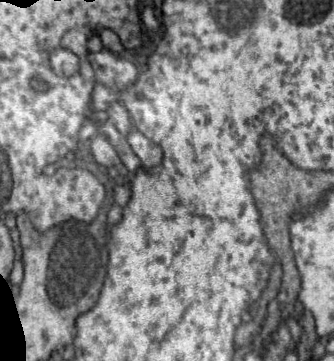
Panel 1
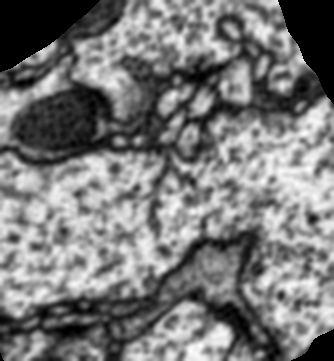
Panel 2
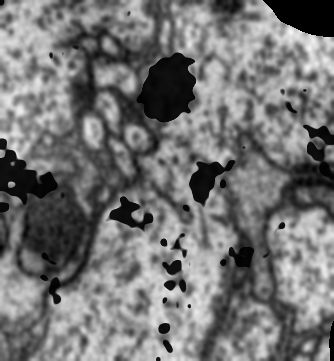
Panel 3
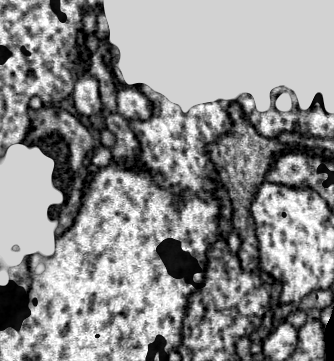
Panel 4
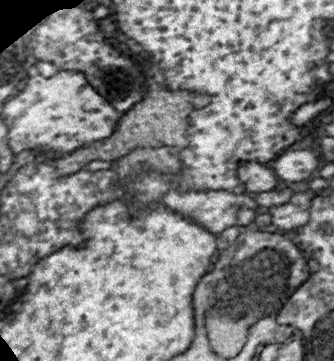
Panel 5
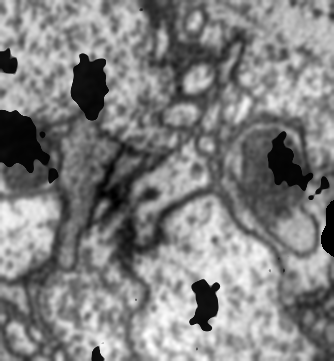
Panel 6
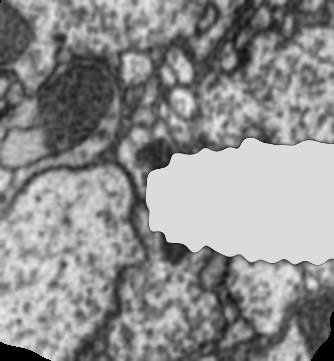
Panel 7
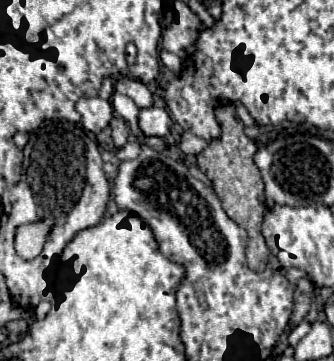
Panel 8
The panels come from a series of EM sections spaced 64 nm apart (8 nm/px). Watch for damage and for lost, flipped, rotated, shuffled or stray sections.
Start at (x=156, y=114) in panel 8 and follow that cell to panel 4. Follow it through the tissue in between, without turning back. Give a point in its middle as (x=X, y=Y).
(x=131, y=105)

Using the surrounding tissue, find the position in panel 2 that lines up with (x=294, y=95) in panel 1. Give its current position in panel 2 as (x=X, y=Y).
(x=303, y=247)

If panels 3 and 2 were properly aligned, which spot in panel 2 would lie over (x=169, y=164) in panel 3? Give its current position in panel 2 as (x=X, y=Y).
(x=184, y=183)

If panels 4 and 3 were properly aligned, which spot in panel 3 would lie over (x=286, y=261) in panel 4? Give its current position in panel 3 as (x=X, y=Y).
(x=300, y=289)

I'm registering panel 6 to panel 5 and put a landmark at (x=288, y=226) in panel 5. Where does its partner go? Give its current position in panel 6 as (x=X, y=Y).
(x=245, y=116)

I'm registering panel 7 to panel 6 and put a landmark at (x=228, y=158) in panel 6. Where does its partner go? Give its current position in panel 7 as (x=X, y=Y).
(x=116, y=117)

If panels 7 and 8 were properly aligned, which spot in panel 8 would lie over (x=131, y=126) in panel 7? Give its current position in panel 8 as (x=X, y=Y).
(x=117, y=165)

